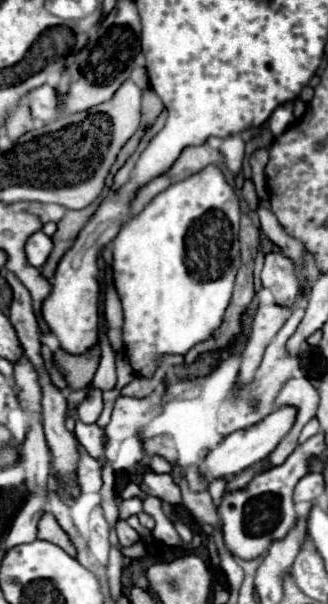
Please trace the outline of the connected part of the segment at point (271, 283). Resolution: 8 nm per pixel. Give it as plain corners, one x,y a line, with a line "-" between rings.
280,252
266,254
262,268
262,286
272,290
278,304
292,304
300,294
300,282
294,276
294,264

